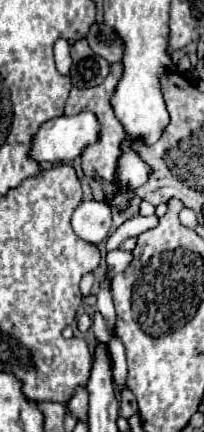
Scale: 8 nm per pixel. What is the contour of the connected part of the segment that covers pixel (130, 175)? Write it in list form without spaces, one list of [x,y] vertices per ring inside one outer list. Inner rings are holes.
[[[124,143],[124,155],[120,157],[120,183],[118,183],[120,195],[114,199],[114,203],[124,207],[126,205],[126,197],[128,197],[126,187],[134,189],[134,187],[144,185],[146,179],[148,179],[148,171],[150,171],[148,165],[138,157],[138,153],[132,151],[128,147],[128,143]]]

